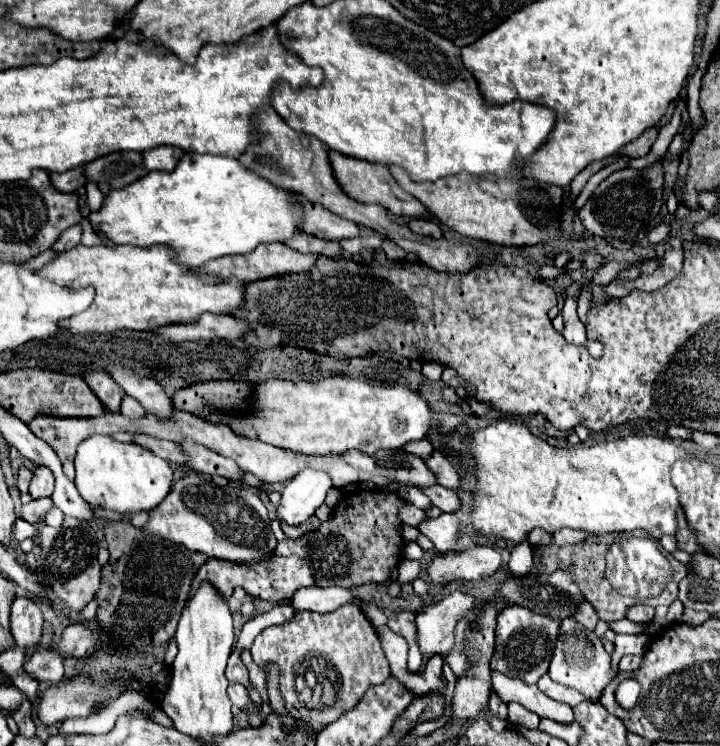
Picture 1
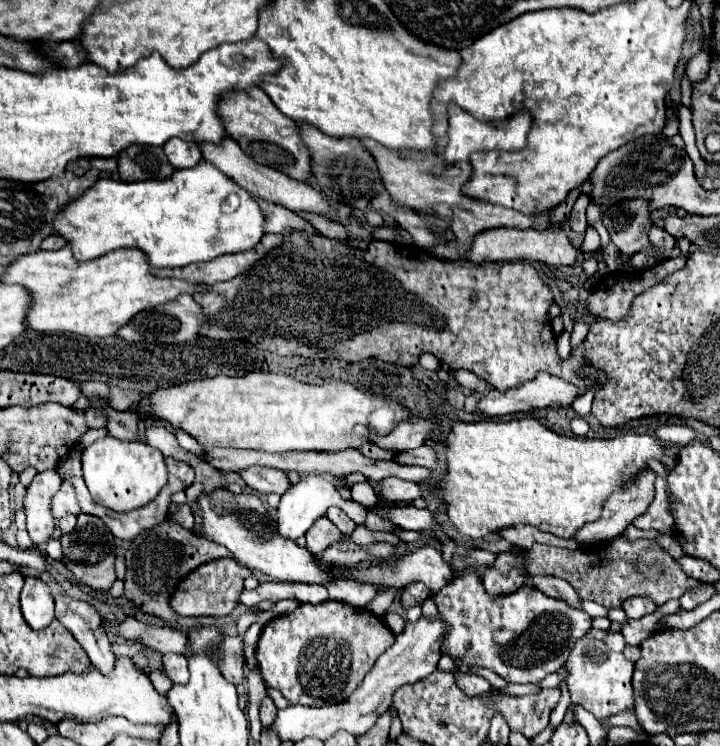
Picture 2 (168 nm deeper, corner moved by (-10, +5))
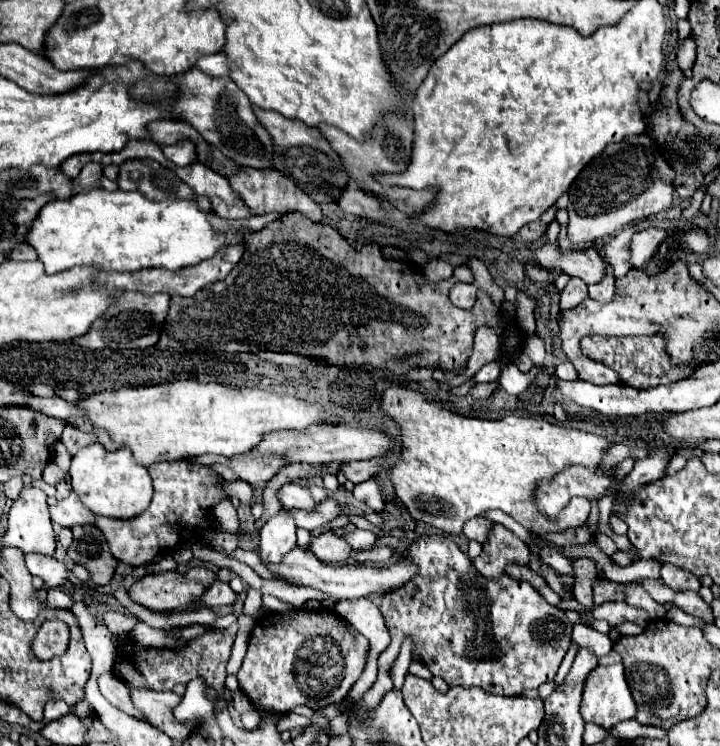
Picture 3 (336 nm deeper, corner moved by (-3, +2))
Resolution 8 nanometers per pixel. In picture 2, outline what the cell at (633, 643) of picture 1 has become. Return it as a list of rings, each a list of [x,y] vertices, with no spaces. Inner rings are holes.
[[[608,629],[608,635],[606,635],[604,643],[608,645],[609,649],[615,652],[623,652],[627,645],[622,634],[612,631],[612,629]]]

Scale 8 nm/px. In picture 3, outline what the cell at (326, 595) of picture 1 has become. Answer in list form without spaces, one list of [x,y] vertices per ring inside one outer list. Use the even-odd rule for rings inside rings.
[[[217,582],[215,586],[209,588],[209,592],[203,594],[201,606],[203,606],[203,604],[205,604],[207,608],[209,608],[209,606],[211,606],[211,608],[213,608],[213,606],[233,606],[237,600],[239,600],[239,594],[233,592],[229,584]]]

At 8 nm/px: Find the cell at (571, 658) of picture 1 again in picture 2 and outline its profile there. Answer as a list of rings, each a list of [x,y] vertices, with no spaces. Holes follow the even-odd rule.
[[[584,637],[572,649],[572,655],[566,663],[566,685],[572,695],[572,703],[590,711],[596,719],[608,719],[620,711],[634,709],[634,691],[632,691],[632,671],[634,663],[628,661],[622,653],[610,651],[602,641],[594,637]]]

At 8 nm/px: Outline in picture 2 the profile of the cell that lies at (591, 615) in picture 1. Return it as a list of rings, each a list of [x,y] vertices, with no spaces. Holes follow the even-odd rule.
[[[532,577],[532,583],[536,589],[540,589],[542,593],[546,593],[548,597],[556,597],[556,599],[564,599],[568,605],[572,607],[578,607],[580,609],[580,597],[572,591],[572,587],[564,581],[564,579],[558,579],[558,577]]]

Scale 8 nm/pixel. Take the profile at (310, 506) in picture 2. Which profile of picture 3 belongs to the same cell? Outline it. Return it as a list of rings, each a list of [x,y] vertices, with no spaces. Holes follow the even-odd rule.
[[[281,508],[275,516],[271,516],[261,532],[259,532],[259,542],[261,542],[261,556],[269,562],[281,562],[281,558],[291,552],[295,544],[295,518],[287,508]]]

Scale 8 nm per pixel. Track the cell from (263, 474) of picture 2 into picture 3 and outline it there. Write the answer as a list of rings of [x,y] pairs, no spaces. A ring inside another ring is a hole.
[[[295,482],[283,484],[281,490],[277,492],[277,498],[279,498],[279,502],[281,502],[285,508],[311,510],[311,508],[315,506],[315,500],[309,496],[307,488],[305,488],[305,486],[299,486],[299,484],[295,484]]]

